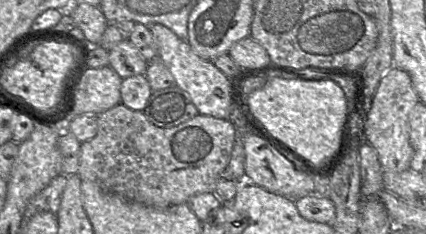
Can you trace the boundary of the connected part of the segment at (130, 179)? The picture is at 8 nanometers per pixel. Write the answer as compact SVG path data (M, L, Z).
M122 103L97 115L97 125L95 137L81 143L77 175L81 180L92 181L106 191L158 208L187 203L197 194L214 193L217 177L226 169L239 136L228 119L200 113L171 128L157 127L142 111L129 109Z

